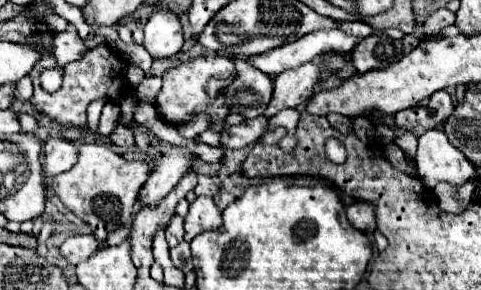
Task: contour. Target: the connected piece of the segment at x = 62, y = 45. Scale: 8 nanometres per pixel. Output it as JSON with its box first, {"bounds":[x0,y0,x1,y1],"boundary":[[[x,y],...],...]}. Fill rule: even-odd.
{"bounds":[51,26,85,66],"boundary":[[[71,26],[65,32],[55,36],[51,48],[53,48],[53,54],[59,62],[59,66],[69,64],[71,60],[79,60],[83,56],[83,50],[85,50],[83,40],[77,36],[75,28],[71,28]]]}

